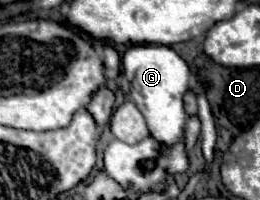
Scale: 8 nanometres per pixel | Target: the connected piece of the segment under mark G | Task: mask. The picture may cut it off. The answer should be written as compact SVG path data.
M133 44L123 54L123 72L129 80L131 98L143 112L151 136L165 146L179 142L187 120L187 112L183 108L183 94L189 90L191 80L191 70L187 62L169 46Z

